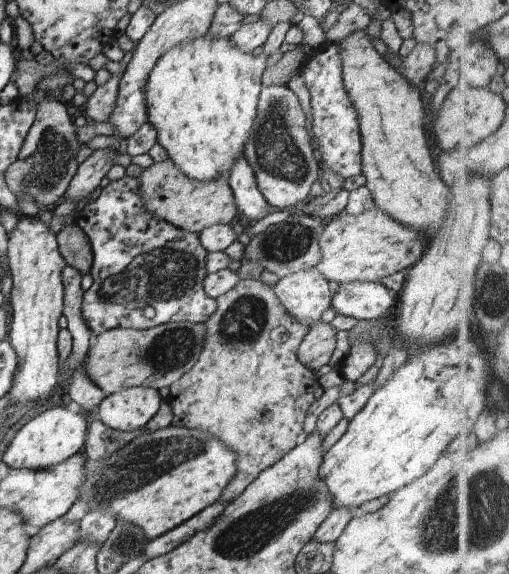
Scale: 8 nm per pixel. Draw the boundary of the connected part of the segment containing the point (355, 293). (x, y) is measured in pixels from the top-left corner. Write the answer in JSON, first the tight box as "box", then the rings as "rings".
{"box":[331,282,397,320],"rings":[[[356,282],[340,285],[337,293],[333,294],[331,307],[336,309],[338,314],[355,318],[356,320],[376,320],[390,318],[397,310],[397,298],[379,282]]]}

